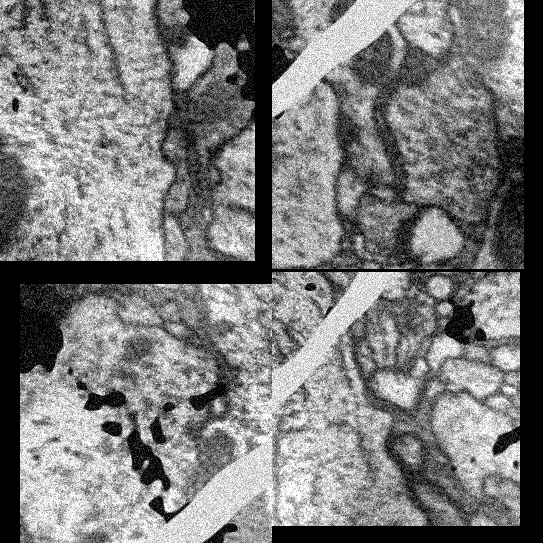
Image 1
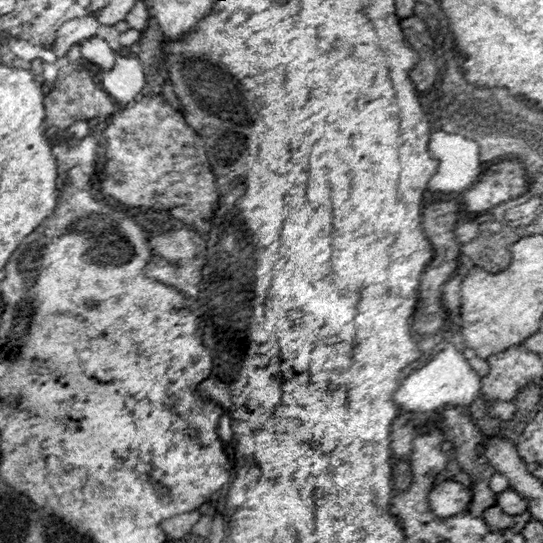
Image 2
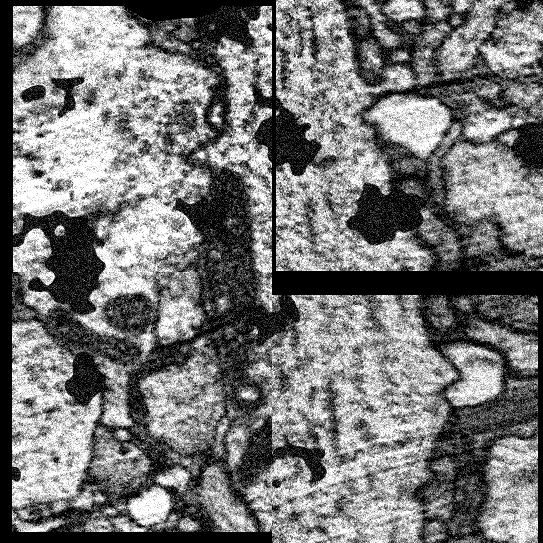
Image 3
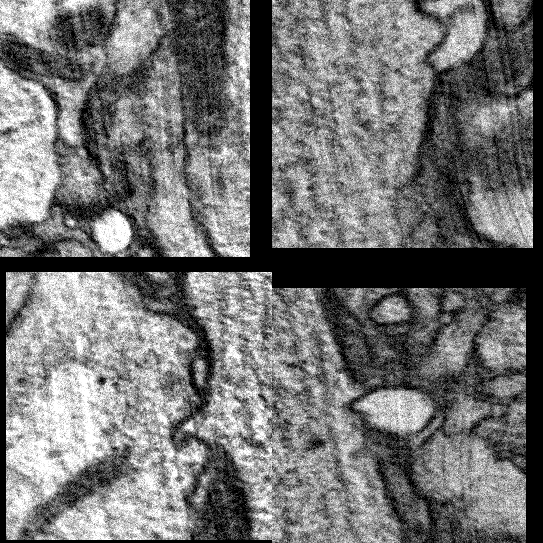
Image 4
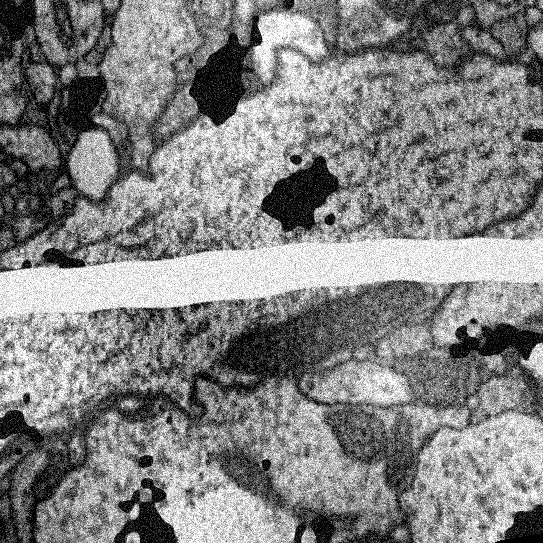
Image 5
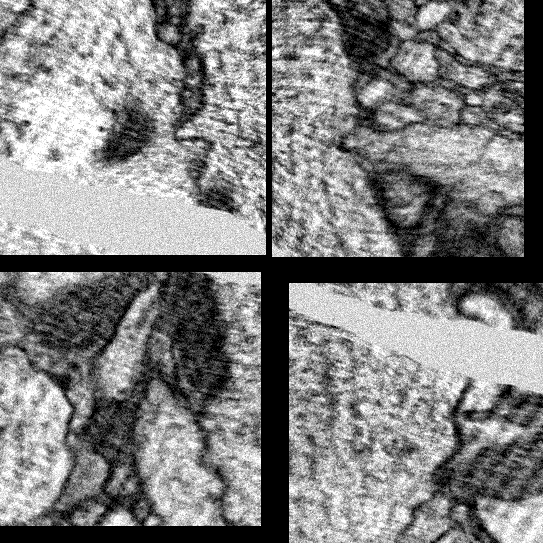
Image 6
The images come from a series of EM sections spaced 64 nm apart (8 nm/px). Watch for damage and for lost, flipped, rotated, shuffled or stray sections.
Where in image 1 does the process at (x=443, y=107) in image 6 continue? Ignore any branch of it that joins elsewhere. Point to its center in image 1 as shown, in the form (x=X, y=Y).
(x=479, y=379)

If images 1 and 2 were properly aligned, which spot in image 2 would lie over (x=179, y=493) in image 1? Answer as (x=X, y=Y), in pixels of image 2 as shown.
(x=190, y=330)

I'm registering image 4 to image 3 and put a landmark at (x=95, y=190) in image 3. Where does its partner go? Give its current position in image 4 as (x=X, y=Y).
(x=93, y=455)

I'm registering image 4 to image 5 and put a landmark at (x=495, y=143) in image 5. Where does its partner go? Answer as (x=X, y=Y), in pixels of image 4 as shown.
(x=307, y=231)

